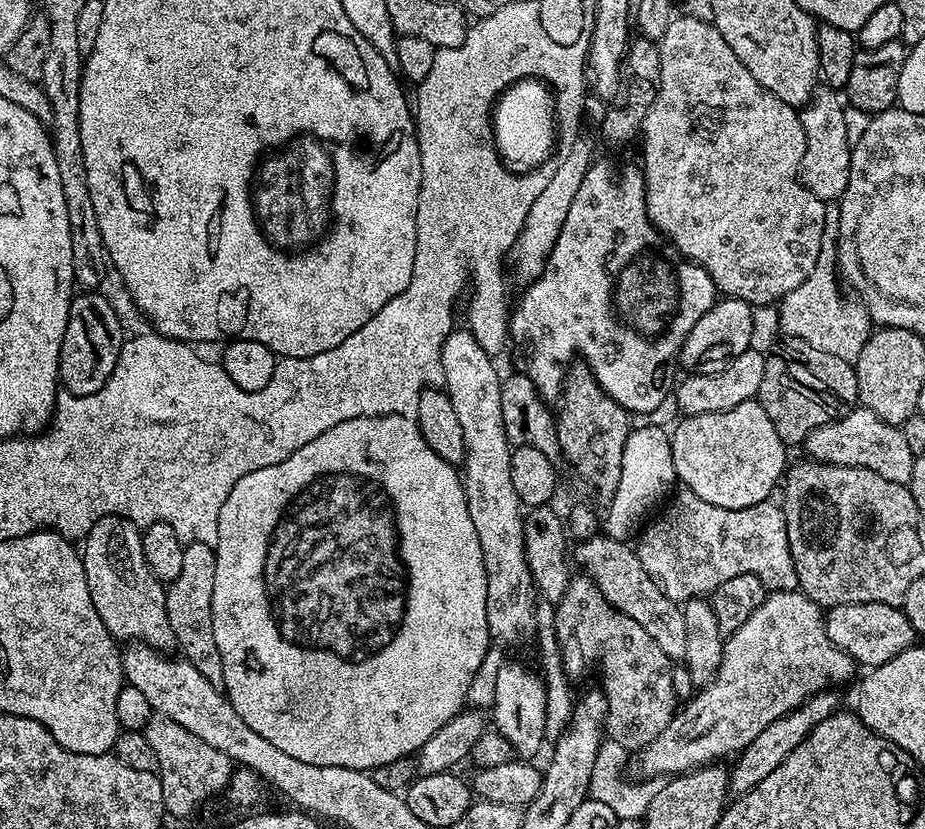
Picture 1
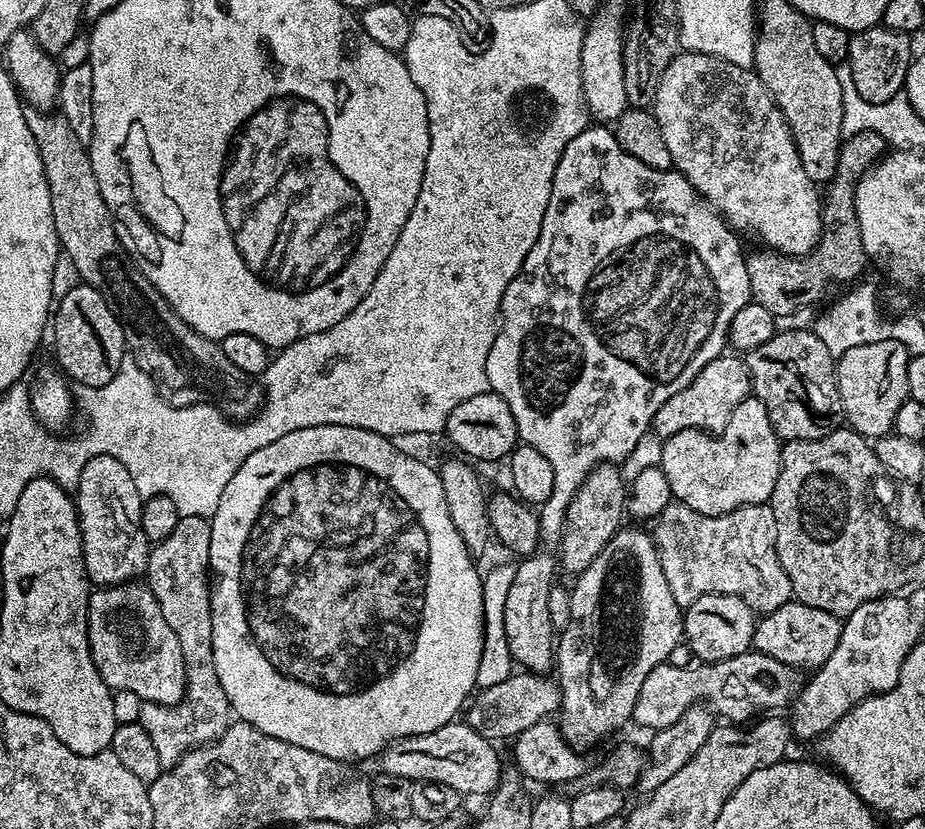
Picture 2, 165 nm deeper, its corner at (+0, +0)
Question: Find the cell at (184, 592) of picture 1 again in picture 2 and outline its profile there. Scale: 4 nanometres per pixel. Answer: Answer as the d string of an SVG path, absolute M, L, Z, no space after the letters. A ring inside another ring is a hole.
M181 516L178 526L174 526L174 534L165 540L155 541L148 553L146 583L158 606L162 606L162 618L166 618L170 630L178 634L178 646L182 646L186 670L184 698L180 703L145 702L140 715L142 730L150 734L165 770L173 768L192 747L215 742L230 723L226 690L222 690L218 670L214 670L214 626L208 562L211 529L211 523L203 516Z

